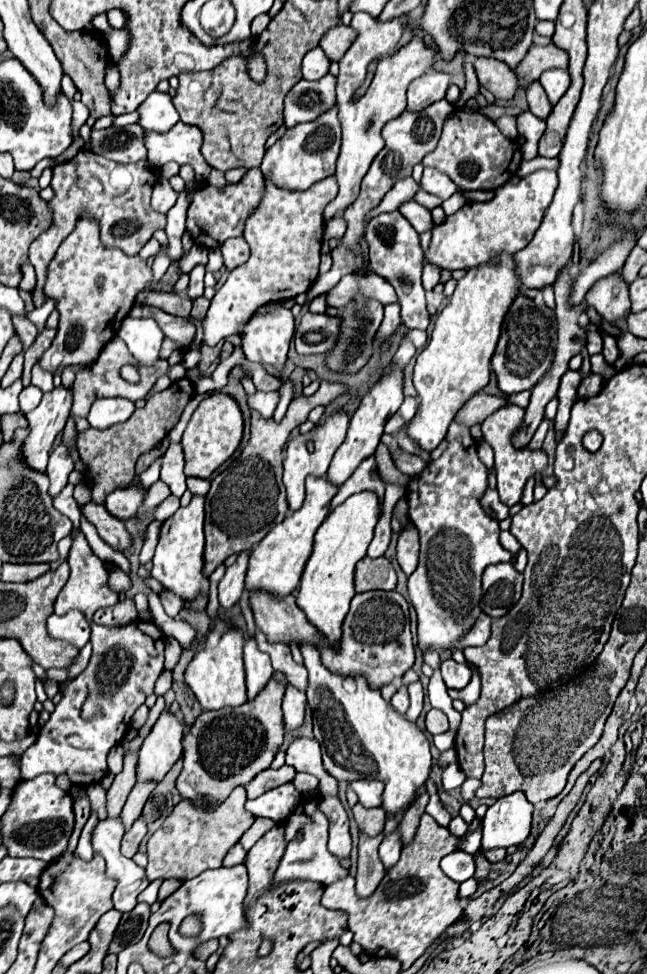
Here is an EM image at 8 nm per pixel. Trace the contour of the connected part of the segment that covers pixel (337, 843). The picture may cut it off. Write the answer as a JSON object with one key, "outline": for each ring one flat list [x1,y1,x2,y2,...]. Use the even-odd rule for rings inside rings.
{"outline":[[321,796,321,808,329,816,329,850,337,858,349,858,351,854,351,834,349,834,349,816,333,796]]}

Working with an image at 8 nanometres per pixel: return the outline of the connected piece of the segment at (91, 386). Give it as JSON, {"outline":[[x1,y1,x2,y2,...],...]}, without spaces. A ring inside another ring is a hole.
{"outline":[[121,338,111,340,111,342,101,350,97,362,93,362,89,368,85,368,83,374,81,374,81,372,77,374,75,384,73,384,75,400,73,400,73,408,71,408,71,420,67,422,65,432,63,432,63,444,68,448,75,464,80,460,76,447,77,440,75,440,75,436,77,436,75,420,77,420,77,418,87,418,90,408,97,398,121,396,121,398,129,398,129,400,133,400,133,402,139,400,139,398,143,398,143,396,149,392,149,388,157,382,159,376,169,376,173,382,177,382,177,380,181,380,181,378,185,376,185,366,183,366,183,364,169,366,167,360,159,360,159,362,153,364,153,366,141,366,141,364,137,364,137,360,133,360,133,354,127,350,127,344,125,344],[125,364,133,364,133,366,139,370,139,376,141,376,139,382,131,384,131,382,127,382,127,380,121,376,121,368,123,368]]}

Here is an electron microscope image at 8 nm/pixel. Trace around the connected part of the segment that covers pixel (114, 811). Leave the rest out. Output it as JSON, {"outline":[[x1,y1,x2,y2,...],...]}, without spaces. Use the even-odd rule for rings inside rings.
{"outline":[[137,752,125,756,123,770,115,776,115,782,107,790,107,818,115,818,121,814,121,808,135,786,135,764,137,764]]}

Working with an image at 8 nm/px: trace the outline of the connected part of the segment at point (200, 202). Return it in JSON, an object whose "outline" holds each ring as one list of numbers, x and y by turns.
{"outline":[[249,168,247,174,237,184,225,184,223,188,203,184,191,190,189,210,187,210,187,232,193,242,203,248,217,248,231,236,243,236,245,222,251,212,259,206,265,192,265,178,259,168]]}

